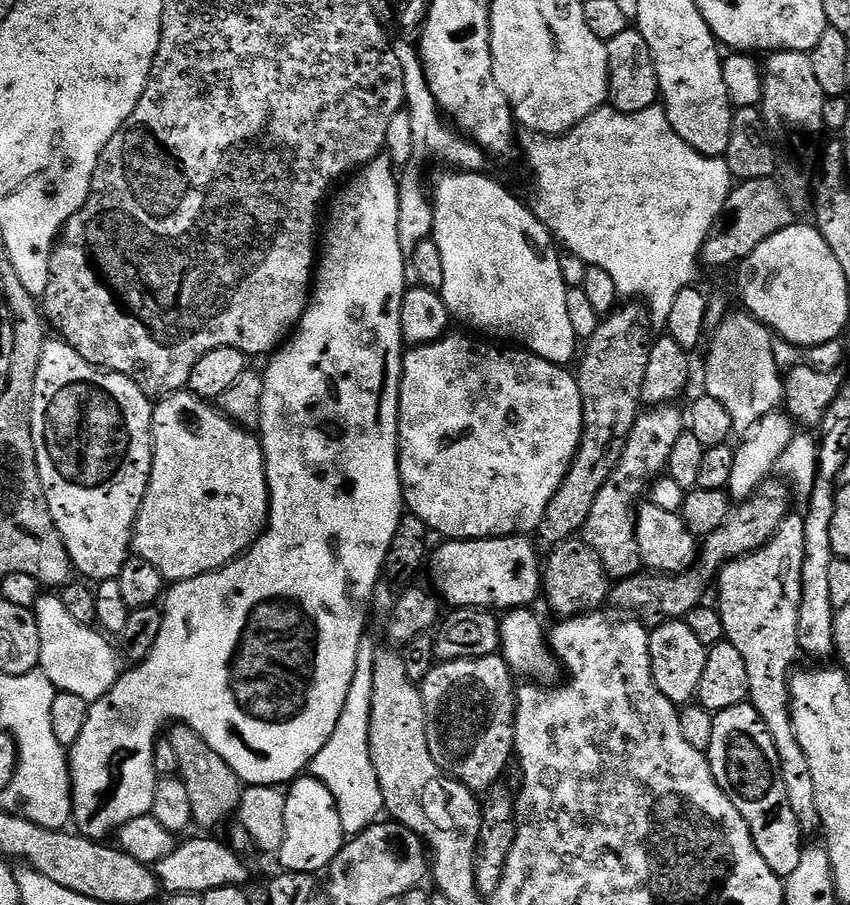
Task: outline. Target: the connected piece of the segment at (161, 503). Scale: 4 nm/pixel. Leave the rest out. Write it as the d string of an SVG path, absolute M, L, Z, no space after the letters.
M185 390L175 392L173 396L165 396L152 409L152 473L146 490L146 498L140 507L136 519L136 529L132 531L131 551L141 560L145 560L154 570L164 576L165 581L179 582L204 576L207 572L217 572L231 564L238 556L244 555L255 544L260 533L264 531L270 511L268 498L268 479L264 469L264 449L259 435L255 431L241 428L234 420L229 420L219 407L213 406L209 401L200 400L191 392Z

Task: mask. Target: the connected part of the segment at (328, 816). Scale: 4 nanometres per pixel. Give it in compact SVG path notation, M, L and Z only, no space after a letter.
M300 776L294 780L285 793L285 829L286 838L280 847L278 859L285 871L310 873L325 871L346 843L341 815L337 802L324 783L311 776Z

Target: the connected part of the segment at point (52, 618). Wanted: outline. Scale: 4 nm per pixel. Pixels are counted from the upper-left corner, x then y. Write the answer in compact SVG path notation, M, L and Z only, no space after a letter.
M41 595L34 611L38 634L42 638L39 671L44 672L46 678L50 678L53 686L61 692L78 694L78 698L89 702L101 700L116 685L118 675L118 652L113 645L112 648L108 645L109 637L101 634L95 627L87 628L79 624L68 613L66 606L62 606L59 595Z

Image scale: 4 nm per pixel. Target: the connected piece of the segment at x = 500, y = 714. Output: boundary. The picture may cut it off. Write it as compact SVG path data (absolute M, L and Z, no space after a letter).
M500 654L487 656L486 658L478 658L477 660L446 660L437 663L430 670L430 674L426 674L424 680L419 681L418 687L422 694L422 702L426 710L426 738L430 742L430 754L434 754L434 762L438 762L438 766L448 776L453 776L458 782L462 782L462 786L466 786L470 791L477 794L487 793L496 787L500 776L508 768L508 763L513 763L514 749L516 747L516 739L514 738L514 726L516 725L516 689L517 685L514 681L514 675L508 664L504 661Z

